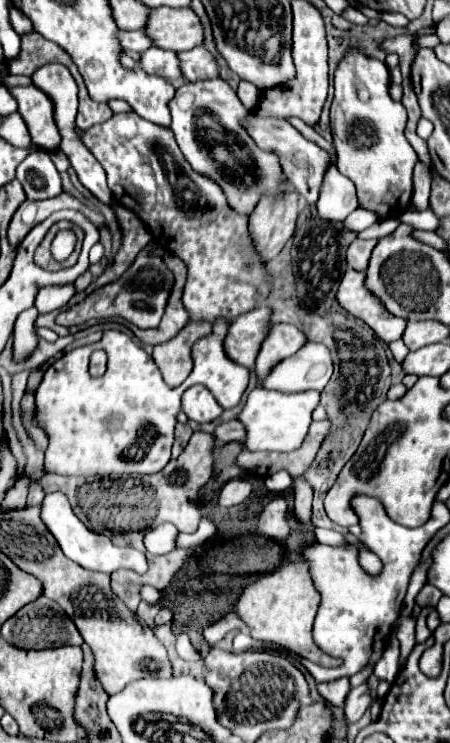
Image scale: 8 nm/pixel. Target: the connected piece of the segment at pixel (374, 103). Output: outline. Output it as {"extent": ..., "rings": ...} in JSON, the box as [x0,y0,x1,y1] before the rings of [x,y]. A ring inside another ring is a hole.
{"extent":[330,48,418,220],"rings":[[[360,48],[342,56],[334,74],[330,126],[338,150],[336,166],[354,182],[360,208],[376,212],[380,220],[406,212],[412,198],[412,168],[418,158],[404,136],[406,108],[390,98],[390,72],[382,60],[366,56]]]}

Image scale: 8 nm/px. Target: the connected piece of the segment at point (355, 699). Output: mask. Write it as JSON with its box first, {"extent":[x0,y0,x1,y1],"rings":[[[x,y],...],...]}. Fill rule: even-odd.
{"extent":[344,682,374,724],"rings":[[[364,682],[362,686],[358,688],[352,688],[348,698],[346,698],[346,706],[344,706],[344,716],[346,720],[352,724],[356,720],[362,718],[362,714],[370,708],[370,704],[374,702],[374,696],[370,694],[370,688],[368,684]]]}

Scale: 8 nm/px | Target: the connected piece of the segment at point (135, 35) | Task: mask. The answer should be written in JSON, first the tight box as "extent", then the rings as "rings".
{"extent":[120,30,152,54],"rings":[[[136,30],[136,32],[120,32],[120,42],[122,42],[122,48],[124,52],[136,52],[136,54],[142,54],[146,52],[148,48],[152,48],[152,38],[144,32],[144,30]]]}

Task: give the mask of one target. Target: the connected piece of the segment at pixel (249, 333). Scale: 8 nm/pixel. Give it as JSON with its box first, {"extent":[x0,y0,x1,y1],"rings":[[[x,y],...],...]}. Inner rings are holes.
{"extent":[224,306,272,368],"rings":[[[262,306],[238,316],[230,324],[224,342],[224,350],[230,360],[246,368],[254,368],[254,360],[270,330],[270,316],[272,316],[272,308]]]}

